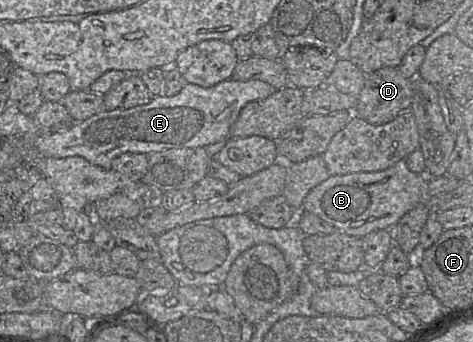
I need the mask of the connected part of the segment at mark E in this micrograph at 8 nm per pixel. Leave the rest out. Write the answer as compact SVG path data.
M230 78L212 87L186 83L183 89L174 96L154 96L147 104L132 108L103 110L66 128L41 130L34 138L32 147L40 157L82 156L90 163L106 169L111 168L112 161L116 157L127 152L150 154L169 148L206 147L229 137L231 126L247 103L265 99L275 91L275 88L261 80L236 81Z

